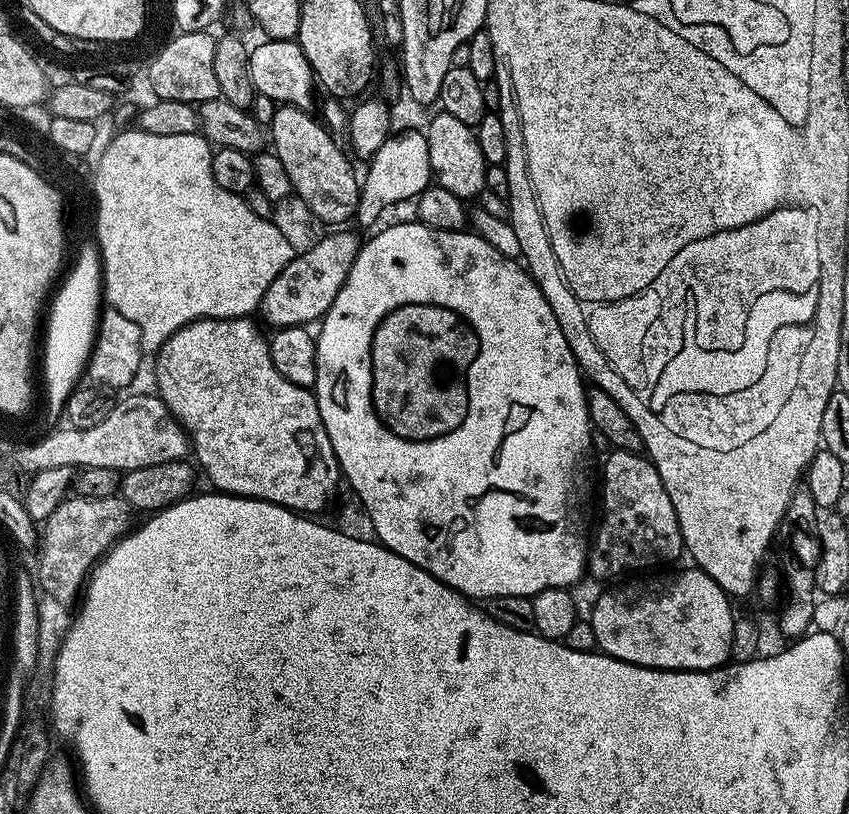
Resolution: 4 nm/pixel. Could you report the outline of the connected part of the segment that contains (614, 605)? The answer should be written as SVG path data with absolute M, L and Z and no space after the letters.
M695 566L687 567L682 569L681 572L674 573L673 576L664 576L661 580L654 581L653 584L647 584L646 581L640 580L637 584L624 584L621 588L612 588L609 592L602 593L597 598L596 605L592 608L592 616L590 615L597 649L603 655L613 656L616 660L621 660L627 664L637 664L643 668L659 668L670 672L705 672L711 668L720 668L722 665L729 663L732 655L732 631L736 625L734 615L732 616L733 601L728 593L722 590L722 586L718 586L718 582L714 582L714 578L710 578L710 574L706 574L701 568Z

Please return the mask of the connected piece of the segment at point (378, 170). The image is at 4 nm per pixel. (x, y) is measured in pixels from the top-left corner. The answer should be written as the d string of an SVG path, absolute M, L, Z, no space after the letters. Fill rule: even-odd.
M416 130L397 134L389 135L381 149L372 155L361 179L354 220L366 228L379 223L378 218L384 208L400 200L415 199L431 185L433 179L427 135Z

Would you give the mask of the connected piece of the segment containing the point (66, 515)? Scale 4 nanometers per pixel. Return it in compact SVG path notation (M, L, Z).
M117 494L110 498L69 495L56 507L54 514L43 521L39 533L40 561L36 564L37 573L35 572L39 587L58 602L71 605L71 600L75 601L81 595L89 569L100 561L101 556L121 536L128 535L134 524L132 516L134 517L134 509L128 505L123 495Z

